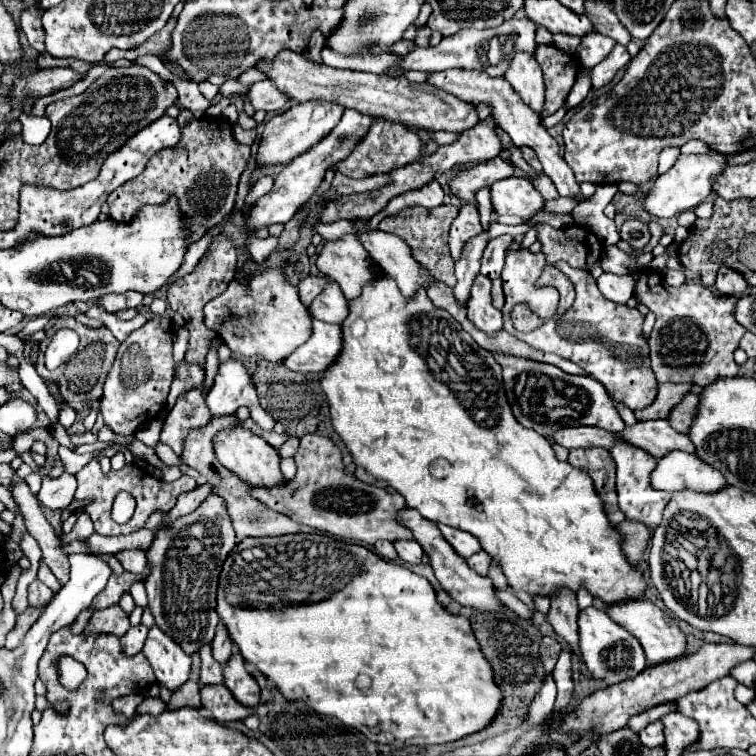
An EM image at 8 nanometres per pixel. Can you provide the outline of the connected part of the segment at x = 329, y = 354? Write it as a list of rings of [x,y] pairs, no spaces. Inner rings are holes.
[[[313,319],[313,335],[303,345],[297,347],[285,365],[299,373],[323,373],[339,357],[341,351],[341,325],[331,325]]]

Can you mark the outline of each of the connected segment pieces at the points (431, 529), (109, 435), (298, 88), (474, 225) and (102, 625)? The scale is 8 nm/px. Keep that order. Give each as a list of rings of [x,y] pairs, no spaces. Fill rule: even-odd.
[[[405,507],[399,515],[401,515],[401,521],[403,521],[403,527],[407,527],[407,529],[413,533],[413,539],[423,547],[423,553],[429,555],[429,563],[431,563],[431,567],[433,567],[433,571],[435,571],[437,581],[441,583],[441,587],[443,587],[453,599],[457,599],[457,601],[459,601],[461,605],[465,605],[465,607],[475,607],[475,609],[479,609],[479,611],[497,611],[497,609],[503,607],[503,605],[499,603],[499,599],[495,597],[495,587],[493,587],[491,579],[489,579],[489,577],[481,577],[481,575],[477,575],[475,571],[471,571],[469,565],[465,563],[465,559],[459,557],[459,555],[455,553],[455,549],[451,549],[451,545],[443,539],[443,535],[437,531],[437,527],[435,527],[431,521],[423,519],[423,517],[419,515],[419,511],[415,511],[415,509],[411,509],[411,507]]]
[[[103,427],[103,429],[100,429],[98,432],[98,440],[102,442],[115,441],[115,443],[119,443],[119,445],[125,447],[125,443],[131,443],[133,437],[119,437],[119,435],[115,435],[109,427]]]
[[[283,51],[277,55],[273,63],[265,61],[259,63],[257,69],[265,71],[267,77],[291,97],[293,103],[305,101],[333,101],[347,109],[355,109],[365,115],[383,117],[391,121],[401,121],[407,127],[421,127],[427,131],[451,131],[463,133],[475,123],[479,123],[477,111],[471,103],[457,99],[443,89],[431,87],[429,83],[411,83],[405,77],[387,77],[387,75],[373,75],[373,73],[355,73],[349,69],[333,69],[327,65],[317,65],[305,55]]]
[[[463,205],[459,209],[459,215],[457,219],[453,221],[451,225],[451,231],[449,231],[449,247],[451,247],[451,257],[453,259],[459,259],[465,243],[479,235],[483,229],[481,229],[481,223],[479,223],[479,211],[477,207],[473,205]]]
[[[119,605],[107,607],[103,611],[93,613],[85,627],[85,635],[115,635],[123,637],[129,629],[129,617],[121,611]]]

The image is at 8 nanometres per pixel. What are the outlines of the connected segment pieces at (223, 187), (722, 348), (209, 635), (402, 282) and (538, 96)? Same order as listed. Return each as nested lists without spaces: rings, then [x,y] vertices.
[[[183,111],[179,117],[181,139],[175,147],[167,147],[155,153],[143,173],[125,185],[117,187],[107,203],[109,203],[109,217],[119,223],[127,223],[135,217],[141,205],[163,205],[169,197],[177,197],[179,213],[187,219],[195,219],[191,223],[189,245],[199,241],[209,229],[223,223],[235,207],[235,195],[239,177],[247,167],[251,157],[251,147],[241,145],[231,131],[231,123],[223,117],[193,117],[189,111]]]
[[[647,269],[641,271],[641,279],[635,287],[635,297],[657,315],[655,327],[649,335],[649,347],[651,365],[659,383],[687,381],[705,387],[719,377],[737,375],[739,365],[733,361],[733,351],[739,347],[739,339],[743,337],[745,327],[741,327],[733,317],[737,303],[733,295],[715,295],[701,283],[669,287],[661,273]]]
[[[211,493],[191,515],[179,517],[171,527],[157,533],[147,559],[151,561],[151,575],[145,581],[149,609],[155,625],[163,629],[179,647],[193,655],[215,637],[219,615],[215,611],[217,581],[223,563],[231,549],[237,545],[231,519],[219,495]]]
[[[353,221],[353,225],[357,227],[357,235],[363,247],[373,257],[373,261],[379,263],[385,269],[385,273],[389,273],[397,281],[405,297],[413,299],[419,289],[431,285],[433,275],[429,275],[429,271],[415,261],[415,257],[411,255],[411,247],[407,247],[403,239],[399,239],[397,235],[387,235],[383,231],[363,233],[367,221]]]
[[[515,51],[509,69],[505,73],[505,79],[511,83],[511,87],[521,95],[521,99],[539,113],[545,103],[545,83],[541,75],[541,67],[535,61],[533,53]]]

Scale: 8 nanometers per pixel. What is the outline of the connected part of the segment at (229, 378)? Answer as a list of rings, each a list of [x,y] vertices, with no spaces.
[[[227,359],[225,363],[219,363],[213,387],[207,393],[207,405],[213,417],[235,415],[235,411],[245,405],[251,411],[251,419],[261,429],[271,431],[275,425],[275,421],[261,409],[251,375],[239,359]]]

